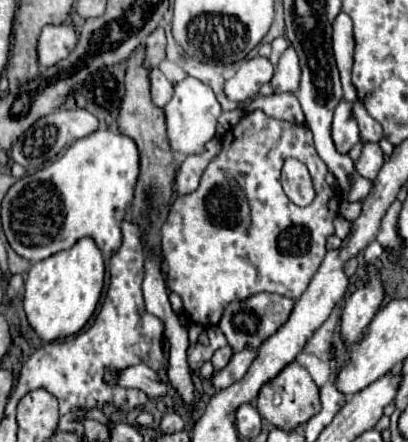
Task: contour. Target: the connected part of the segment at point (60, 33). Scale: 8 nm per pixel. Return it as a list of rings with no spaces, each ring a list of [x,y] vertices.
[[[44,26],[38,40],[38,62],[48,68],[60,60],[64,60],[72,48],[76,46],[76,32],[72,26]]]

